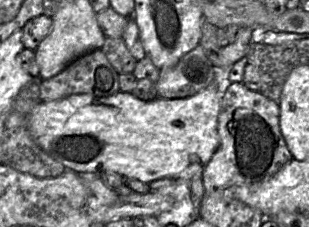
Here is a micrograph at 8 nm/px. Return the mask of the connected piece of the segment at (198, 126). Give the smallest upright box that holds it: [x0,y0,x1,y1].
[29,43,249,183]

